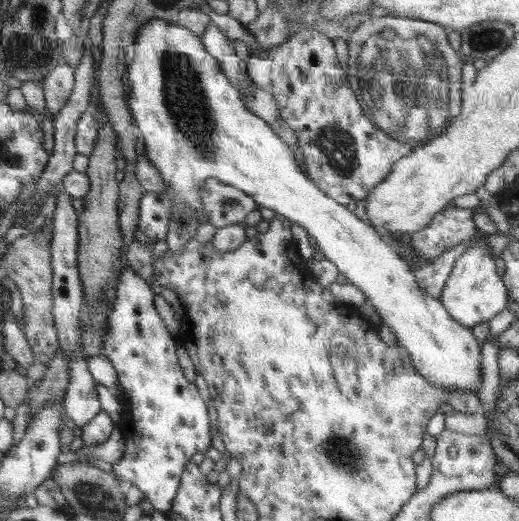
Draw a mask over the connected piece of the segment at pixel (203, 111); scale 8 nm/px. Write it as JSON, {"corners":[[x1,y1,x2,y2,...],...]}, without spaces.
{"corners":[[152,20,144,24,138,30,135,44,130,49,126,78,130,85,128,103,132,111,131,117,137,133,143,135,146,157,159,170,166,184,165,194,144,192,142,195,137,230,144,232,153,243,167,240,170,215,177,205,195,211,191,212,193,218,199,224,204,224,209,219,199,196,204,182,208,178,216,178,224,184,236,187,251,196,259,206,270,208,278,215,297,222,316,239,318,251,337,266,338,272,346,277,348,283,360,287,360,291,366,295,366,301,374,306,382,322,395,334,397,344,410,351,412,365,418,373,424,375,432,385,444,387,446,391,468,389,476,394,480,385,483,350,476,342,472,329,456,322,439,299,420,292,408,262,402,260,386,242,382,242,374,228,366,226,360,218,356,218,331,195,318,190,315,182,310,182,304,176,290,148,284,144,283,139,276,136,274,128,268,122,248,110,242,94,221,72,218,60,206,52,199,35,176,22]]}

